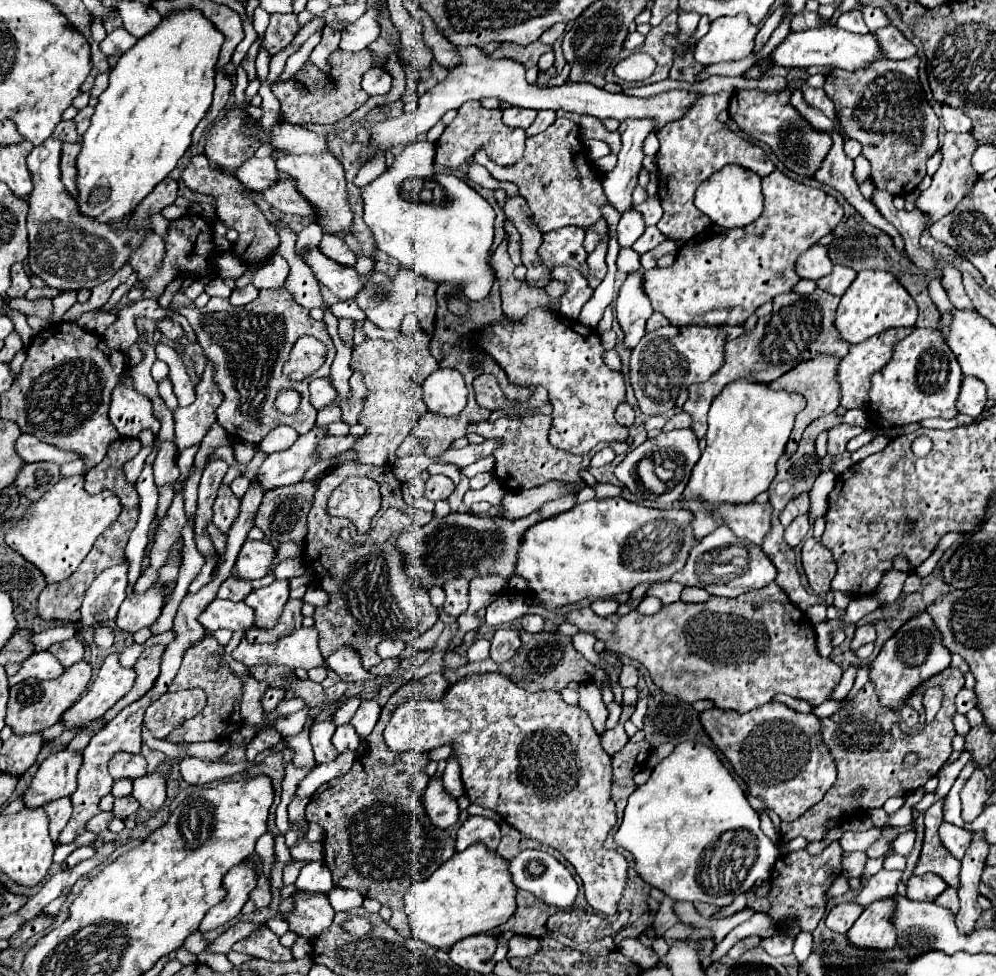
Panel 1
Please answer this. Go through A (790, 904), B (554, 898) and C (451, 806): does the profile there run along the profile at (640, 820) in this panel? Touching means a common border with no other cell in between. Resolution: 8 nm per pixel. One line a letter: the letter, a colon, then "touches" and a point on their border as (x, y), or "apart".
A: touches (773, 866)
B: apart
C: apart

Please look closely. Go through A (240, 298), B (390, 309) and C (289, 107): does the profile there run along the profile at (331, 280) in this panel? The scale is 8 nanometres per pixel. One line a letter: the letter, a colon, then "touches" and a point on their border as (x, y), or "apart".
A: apart
B: touches (363, 283)
C: apart

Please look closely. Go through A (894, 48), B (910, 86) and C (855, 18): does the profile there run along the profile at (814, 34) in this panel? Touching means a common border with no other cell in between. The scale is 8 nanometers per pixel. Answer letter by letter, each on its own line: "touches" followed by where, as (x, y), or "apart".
A: touches (877, 44)
B: touches (858, 68)
C: touches (851, 31)

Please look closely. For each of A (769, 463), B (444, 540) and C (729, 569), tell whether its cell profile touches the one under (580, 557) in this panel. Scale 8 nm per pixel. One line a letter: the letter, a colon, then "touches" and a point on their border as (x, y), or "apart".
A: touches (690, 521)
B: touches (530, 526)
C: touches (686, 560)

